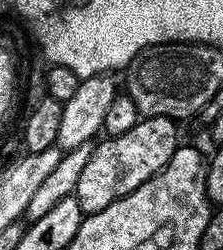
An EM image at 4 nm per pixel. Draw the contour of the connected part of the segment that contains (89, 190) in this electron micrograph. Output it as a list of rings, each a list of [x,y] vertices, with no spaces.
[[[147,116],[138,119],[137,124],[127,130],[127,134],[102,139],[102,144],[94,147],[87,166],[83,166],[83,174],[79,174],[75,195],[82,213],[98,212],[111,206],[111,202],[131,194],[131,190],[163,170],[171,154],[175,154],[179,147],[177,128],[178,121],[170,116]]]

